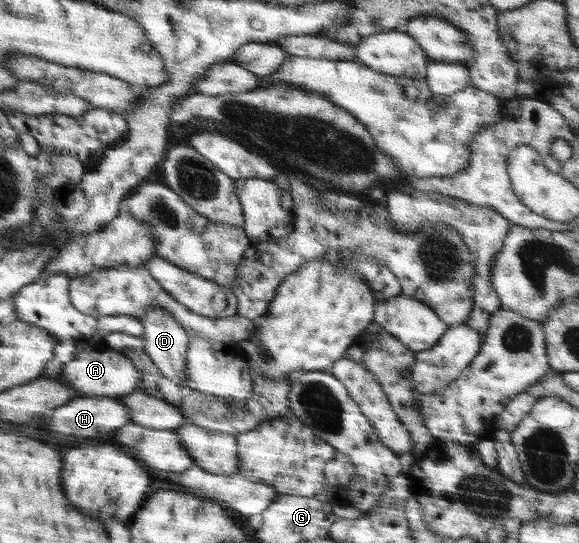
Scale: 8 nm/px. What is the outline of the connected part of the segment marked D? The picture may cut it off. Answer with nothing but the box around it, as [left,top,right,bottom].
[141,308,189,384]

